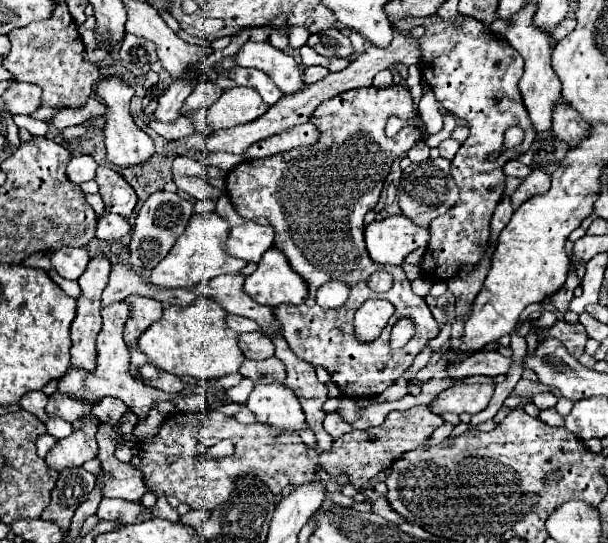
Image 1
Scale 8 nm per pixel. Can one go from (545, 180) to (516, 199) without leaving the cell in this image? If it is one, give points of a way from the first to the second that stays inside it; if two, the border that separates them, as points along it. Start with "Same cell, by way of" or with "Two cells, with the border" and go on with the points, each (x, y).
Same cell, by way of (526, 185)

